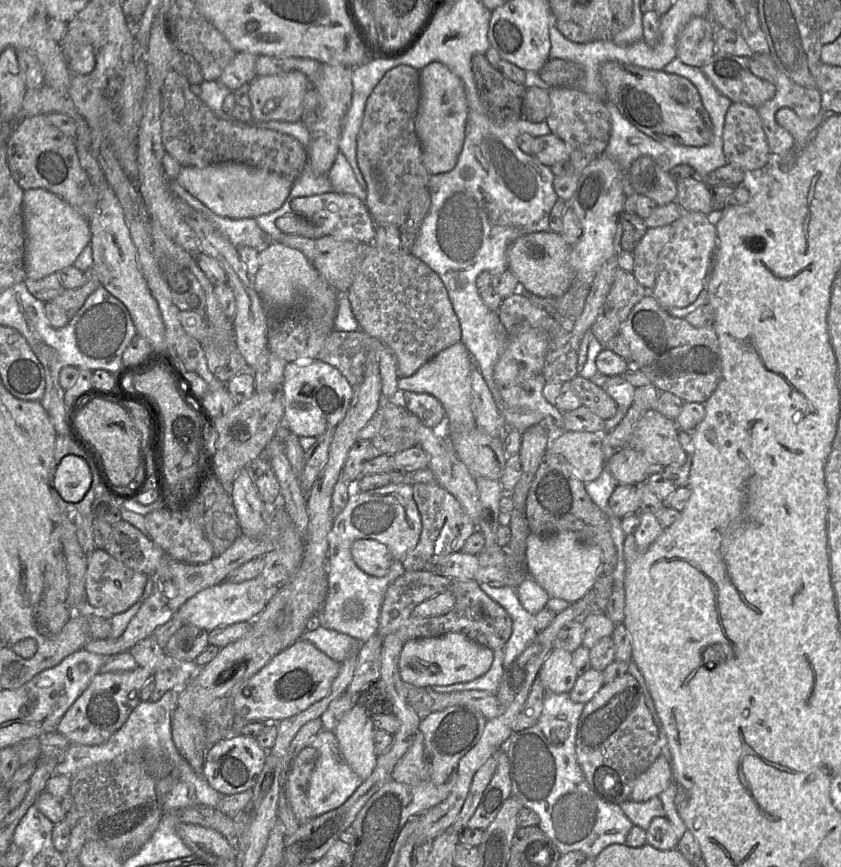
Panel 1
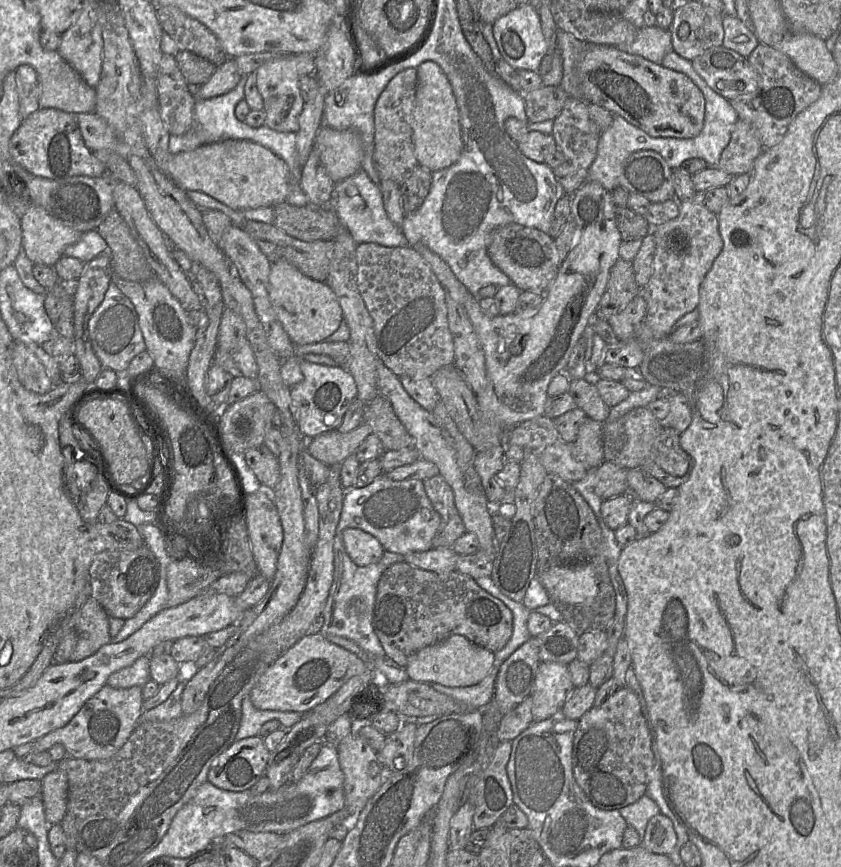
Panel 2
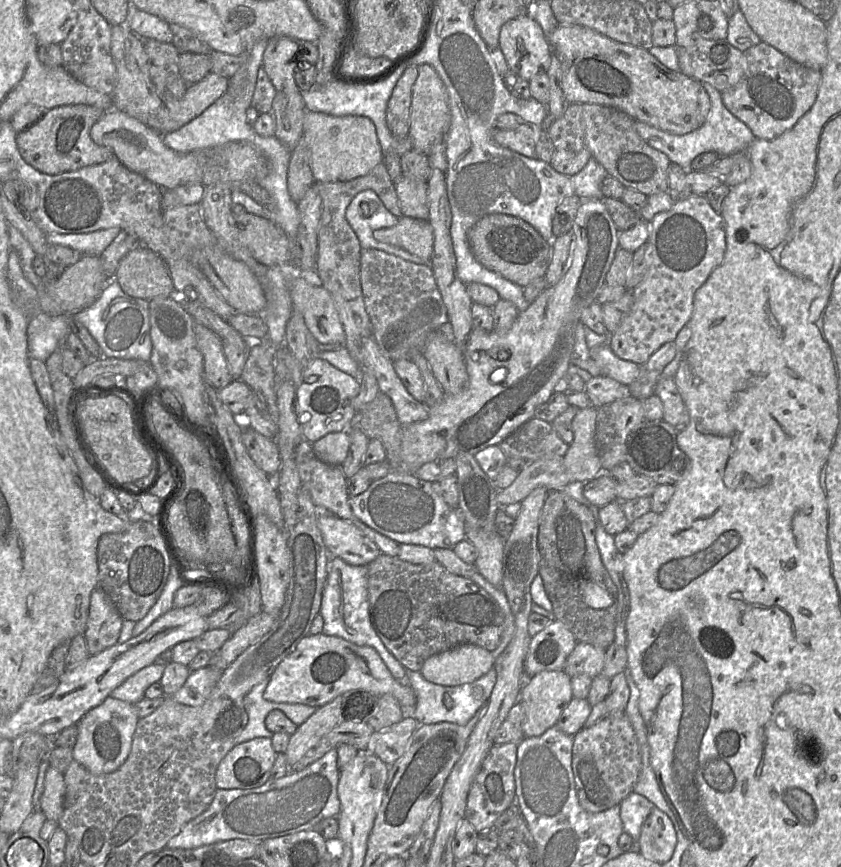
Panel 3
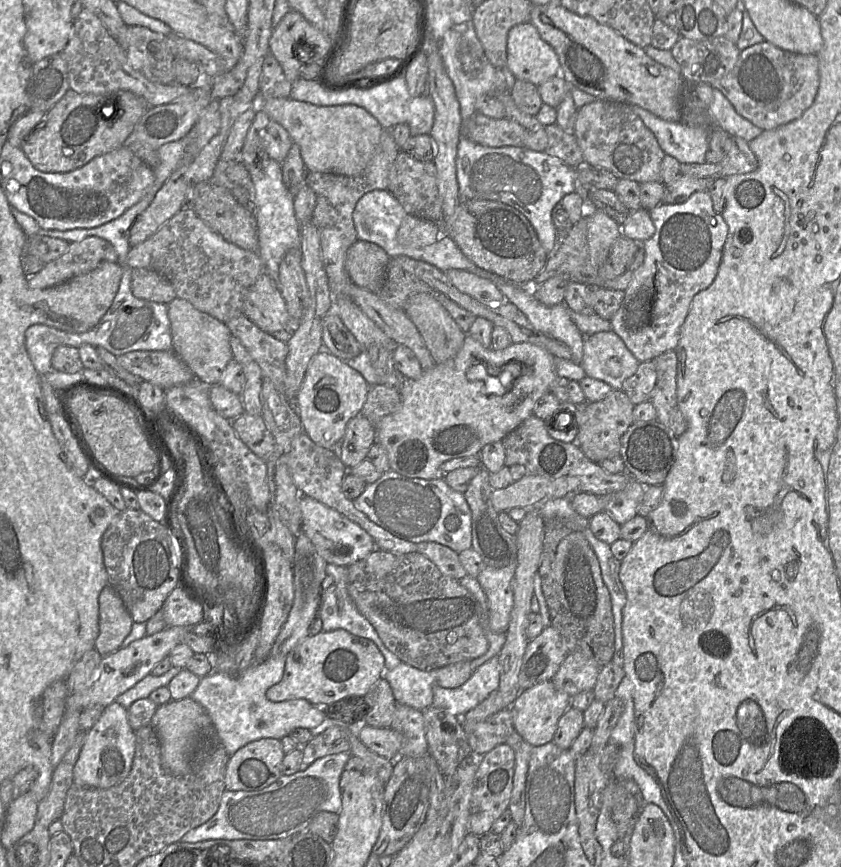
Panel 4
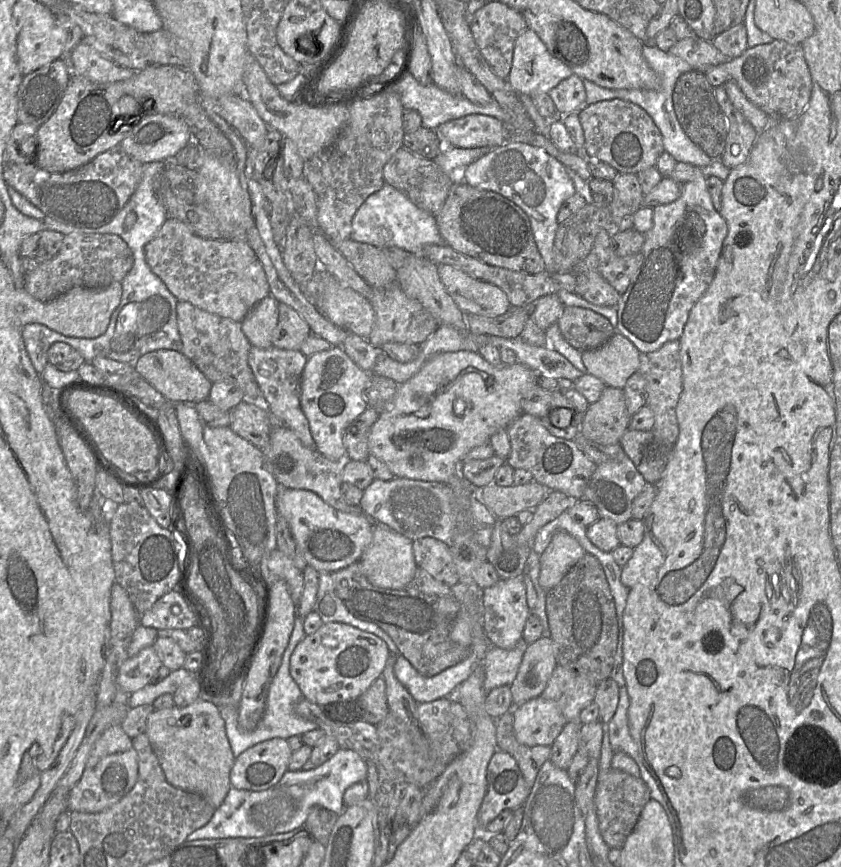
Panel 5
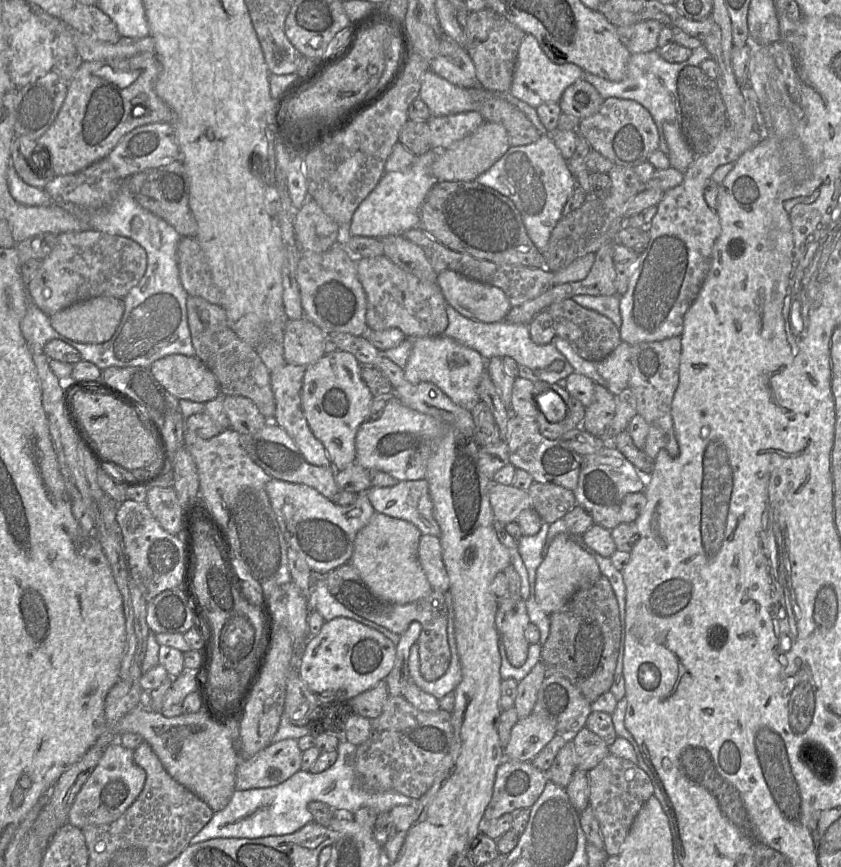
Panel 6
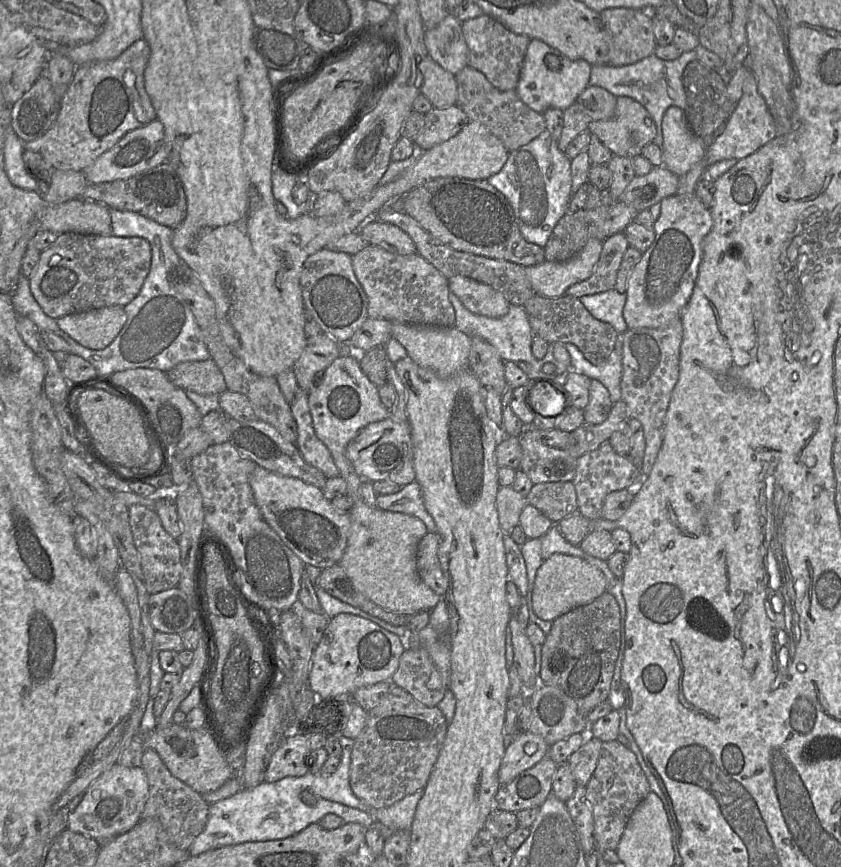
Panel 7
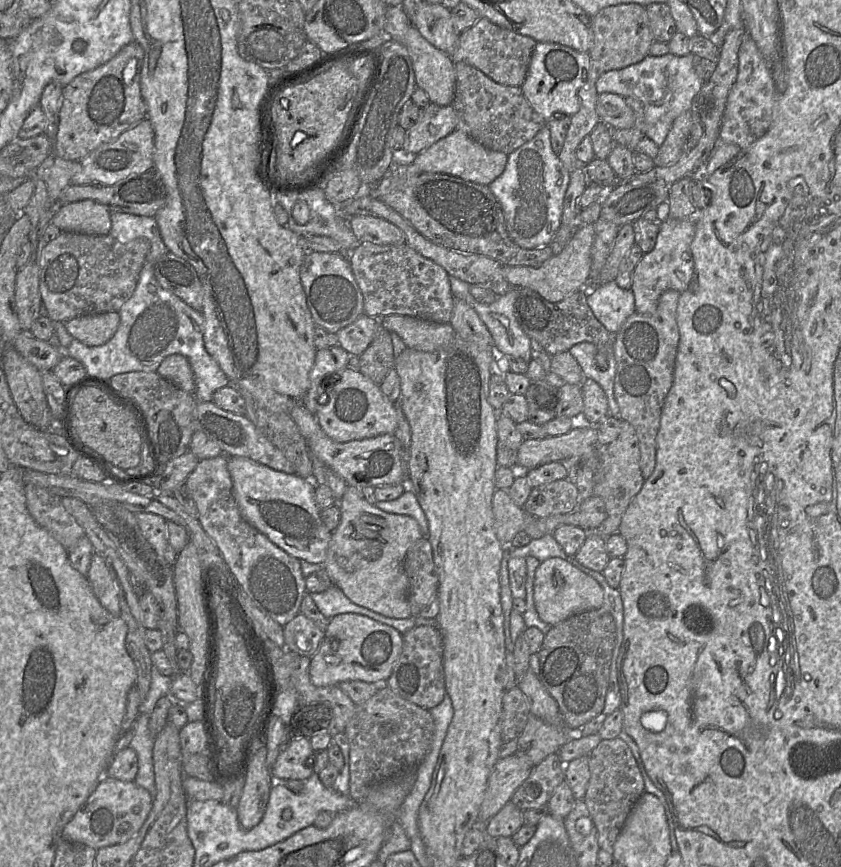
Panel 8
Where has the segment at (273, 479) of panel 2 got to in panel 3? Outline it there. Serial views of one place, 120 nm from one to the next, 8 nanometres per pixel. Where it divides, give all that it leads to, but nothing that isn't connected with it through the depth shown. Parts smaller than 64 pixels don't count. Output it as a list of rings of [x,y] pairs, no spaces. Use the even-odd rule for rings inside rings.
[[[245,427],[243,442],[256,465],[268,476],[275,476],[281,467],[281,458],[275,439],[270,439],[256,430]]]

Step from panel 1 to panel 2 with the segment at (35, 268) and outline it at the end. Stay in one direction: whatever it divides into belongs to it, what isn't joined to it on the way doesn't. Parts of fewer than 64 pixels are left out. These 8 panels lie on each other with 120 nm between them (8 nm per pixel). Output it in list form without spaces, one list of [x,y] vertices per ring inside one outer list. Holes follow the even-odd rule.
[[[31,202],[22,210],[20,222],[22,249],[34,265],[54,266],[64,250],[83,234]]]

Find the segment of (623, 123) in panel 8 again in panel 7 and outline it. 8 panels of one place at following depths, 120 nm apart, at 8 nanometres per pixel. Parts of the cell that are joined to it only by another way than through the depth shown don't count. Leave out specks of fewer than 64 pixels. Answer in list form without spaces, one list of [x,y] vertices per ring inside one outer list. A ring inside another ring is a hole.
[[[587,86],[576,102],[593,120],[608,120],[615,113],[617,97],[599,86]]]

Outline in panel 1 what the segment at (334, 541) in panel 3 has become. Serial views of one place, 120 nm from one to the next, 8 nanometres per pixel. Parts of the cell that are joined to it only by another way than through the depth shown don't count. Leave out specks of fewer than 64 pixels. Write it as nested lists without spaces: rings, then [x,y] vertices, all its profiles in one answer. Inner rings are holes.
[[[358,539],[351,546],[355,564],[365,573],[383,577],[389,572],[394,560],[386,545],[373,539]]]

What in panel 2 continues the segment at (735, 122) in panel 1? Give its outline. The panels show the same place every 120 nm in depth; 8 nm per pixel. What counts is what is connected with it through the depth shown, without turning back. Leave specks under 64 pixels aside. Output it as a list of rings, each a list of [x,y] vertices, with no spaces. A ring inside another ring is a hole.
[[[738,119],[718,164],[711,167],[717,167],[731,176],[750,174],[754,162],[763,150],[754,129],[747,122]]]

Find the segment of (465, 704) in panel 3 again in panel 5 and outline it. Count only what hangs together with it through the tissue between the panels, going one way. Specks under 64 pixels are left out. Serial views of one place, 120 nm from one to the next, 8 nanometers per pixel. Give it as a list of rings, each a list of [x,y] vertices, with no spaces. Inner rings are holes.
[[[520,640],[513,649],[491,646],[483,659],[485,670],[484,689],[490,692],[496,687],[509,685],[515,680],[528,643]]]

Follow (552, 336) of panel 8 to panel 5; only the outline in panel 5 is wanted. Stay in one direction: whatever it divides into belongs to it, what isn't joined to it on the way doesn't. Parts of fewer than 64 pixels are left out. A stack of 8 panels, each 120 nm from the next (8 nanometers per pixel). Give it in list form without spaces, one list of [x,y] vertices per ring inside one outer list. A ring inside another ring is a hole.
[[[564,306],[557,324],[564,339],[581,352],[601,347],[616,332],[607,318],[581,307]]]

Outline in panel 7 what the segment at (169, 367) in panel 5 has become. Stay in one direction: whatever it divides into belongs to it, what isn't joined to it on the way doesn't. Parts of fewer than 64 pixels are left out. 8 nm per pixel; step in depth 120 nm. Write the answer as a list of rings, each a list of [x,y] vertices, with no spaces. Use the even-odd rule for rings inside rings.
[[[211,358],[179,363],[166,374],[175,386],[200,395],[221,395],[227,390],[224,376]]]

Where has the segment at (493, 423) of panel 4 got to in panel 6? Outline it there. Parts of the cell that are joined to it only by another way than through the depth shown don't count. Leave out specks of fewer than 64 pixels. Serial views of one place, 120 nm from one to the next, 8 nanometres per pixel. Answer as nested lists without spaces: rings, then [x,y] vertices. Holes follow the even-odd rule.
[[[443,334],[438,336],[431,336],[431,337],[406,338],[406,339],[412,339],[412,342],[413,342],[413,347],[408,359],[408,363],[406,367],[404,368],[404,376],[406,380],[412,384],[419,384],[422,382],[433,383],[436,386],[438,386],[454,403],[471,411],[475,407],[475,405],[480,401],[480,397],[478,394],[478,386],[481,381],[482,375],[486,370],[487,361],[476,350],[469,348],[467,346],[464,346],[458,343],[457,341],[455,341],[454,339],[446,337]],[[393,395],[380,418],[359,428],[356,463],[367,471],[388,473],[398,481],[425,479],[428,459],[444,433],[445,425],[439,419],[410,409]]]

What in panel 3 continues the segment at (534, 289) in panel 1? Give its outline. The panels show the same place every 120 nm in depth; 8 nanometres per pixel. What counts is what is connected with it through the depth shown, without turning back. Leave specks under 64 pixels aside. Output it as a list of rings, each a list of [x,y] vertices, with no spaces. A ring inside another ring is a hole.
[[[490,214],[481,218],[468,232],[468,241],[476,260],[507,280],[524,288],[537,278],[544,277],[551,260],[552,246],[524,220],[505,214]]]

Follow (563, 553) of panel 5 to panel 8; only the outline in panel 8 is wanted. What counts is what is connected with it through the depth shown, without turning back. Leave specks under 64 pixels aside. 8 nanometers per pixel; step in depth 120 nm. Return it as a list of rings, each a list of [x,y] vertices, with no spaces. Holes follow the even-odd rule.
[[[559,557],[548,558],[536,569],[534,579],[534,603],[542,621],[552,626],[567,618],[602,607],[604,591],[590,575],[584,573],[567,560]]]

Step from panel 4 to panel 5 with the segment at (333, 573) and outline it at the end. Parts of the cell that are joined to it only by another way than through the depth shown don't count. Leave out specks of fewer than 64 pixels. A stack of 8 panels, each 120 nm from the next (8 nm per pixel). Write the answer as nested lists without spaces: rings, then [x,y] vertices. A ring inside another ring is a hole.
[[[319,572],[319,588],[313,611],[319,614],[324,624],[341,622],[376,635],[387,644],[390,654],[398,657],[400,652],[388,634],[377,625],[360,620],[348,611],[343,601],[335,594],[332,573]]]

